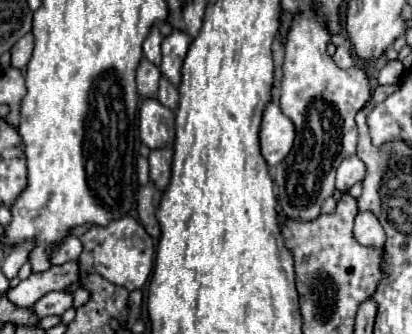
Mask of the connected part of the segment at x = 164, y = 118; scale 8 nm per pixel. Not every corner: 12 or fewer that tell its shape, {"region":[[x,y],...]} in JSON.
{"region":[[156,98],[140,106],[140,140],[174,144],[174,112]]}

